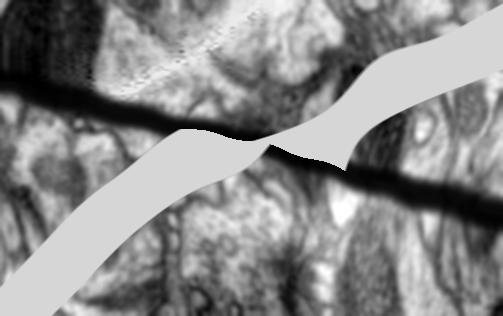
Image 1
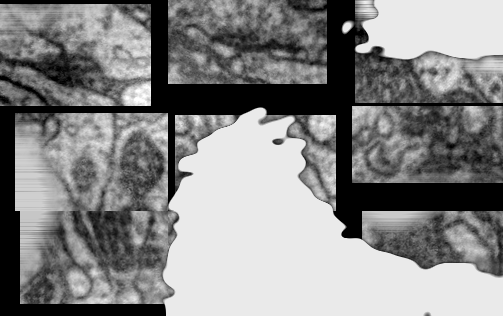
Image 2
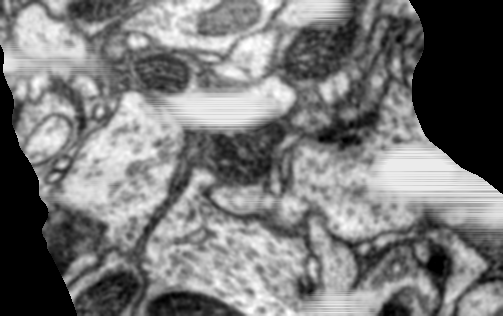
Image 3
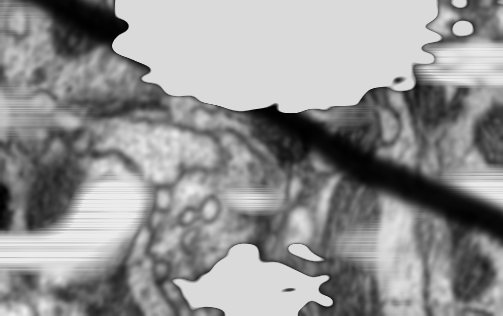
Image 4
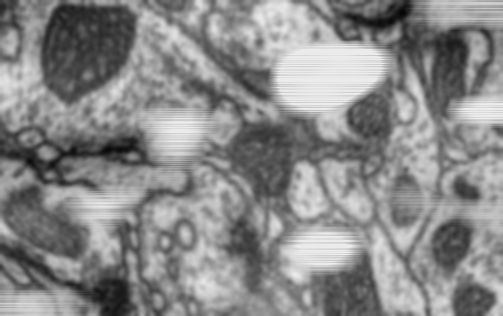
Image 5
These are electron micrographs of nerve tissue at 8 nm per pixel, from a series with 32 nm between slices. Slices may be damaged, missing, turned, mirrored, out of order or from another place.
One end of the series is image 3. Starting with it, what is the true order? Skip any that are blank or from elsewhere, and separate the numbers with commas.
3, 1, 5, 4, 2

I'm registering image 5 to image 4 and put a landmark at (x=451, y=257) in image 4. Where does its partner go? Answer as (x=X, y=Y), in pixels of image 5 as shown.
(x=446, y=284)

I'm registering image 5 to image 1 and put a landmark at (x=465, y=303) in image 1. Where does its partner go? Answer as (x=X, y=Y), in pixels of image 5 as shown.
(x=430, y=293)

